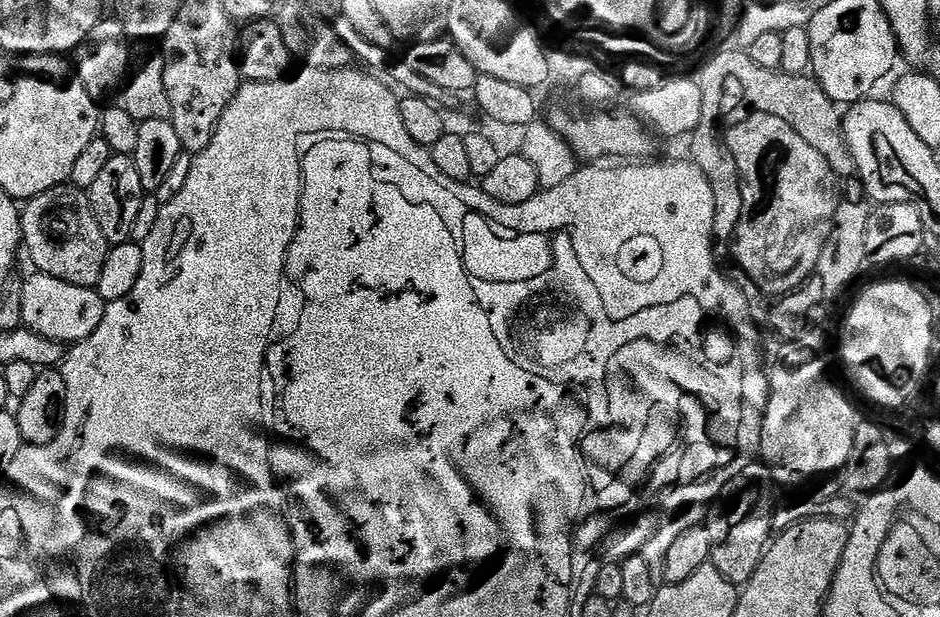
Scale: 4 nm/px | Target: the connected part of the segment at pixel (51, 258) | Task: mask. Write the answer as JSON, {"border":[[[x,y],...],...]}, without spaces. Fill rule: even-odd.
{"border":[[[71,183],[59,184],[54,190],[46,190],[46,194],[38,194],[27,201],[20,213],[20,234],[26,256],[28,252],[36,272],[45,272],[48,276],[62,278],[62,282],[70,282],[74,286],[95,288],[110,245],[102,234],[102,226],[98,226],[94,218],[92,203],[89,202],[85,189],[74,188]]]}

